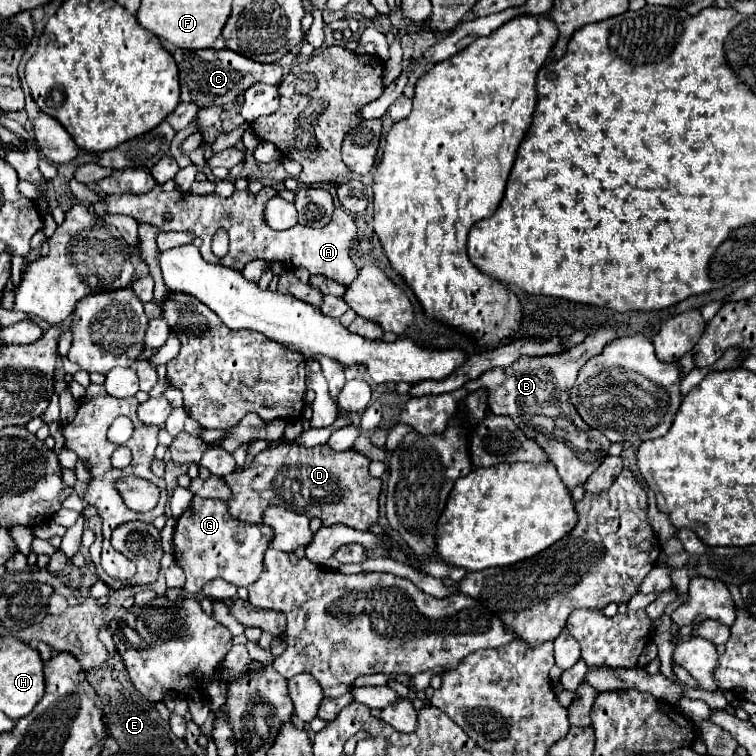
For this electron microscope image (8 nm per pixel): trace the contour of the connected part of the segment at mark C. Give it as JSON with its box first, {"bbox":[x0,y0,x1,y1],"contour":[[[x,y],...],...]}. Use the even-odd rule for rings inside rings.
{"bbox":[162,43,282,109],"contour":[[[162,43],[166,51],[172,53],[172,57],[178,63],[180,71],[180,87],[182,87],[182,101],[194,101],[200,109],[210,105],[228,105],[234,101],[238,93],[244,93],[254,83],[268,83],[278,85],[282,79],[282,67],[278,63],[256,63],[244,55],[238,55],[232,49],[196,49],[196,51],[184,51],[178,47],[172,47],[172,43]]]}

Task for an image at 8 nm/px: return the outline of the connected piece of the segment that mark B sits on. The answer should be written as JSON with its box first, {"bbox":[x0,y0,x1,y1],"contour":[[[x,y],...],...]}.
{"bbox":[464,329,617,491],"contour":[[[598,329],[596,332],[589,333],[584,343],[574,345],[566,353],[552,355],[552,357],[536,357],[536,359],[524,357],[518,359],[508,369],[496,367],[464,385],[466,391],[476,391],[478,387],[486,389],[492,413],[512,415],[514,423],[530,439],[536,439],[540,447],[544,447],[568,491],[586,483],[590,473],[596,471],[596,467],[604,461],[610,447],[610,441],[600,431],[590,429],[580,419],[580,415],[576,413],[576,409],[568,399],[570,387],[576,381],[582,363],[586,363],[588,357],[600,354],[604,347],[616,338],[617,334],[614,330]]]}

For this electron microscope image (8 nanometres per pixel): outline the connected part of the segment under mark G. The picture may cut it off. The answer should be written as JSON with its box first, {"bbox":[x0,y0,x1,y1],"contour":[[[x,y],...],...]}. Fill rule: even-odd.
{"bbox":[174,495,272,595],"contour":[[[194,495],[190,507],[180,515],[174,529],[174,559],[184,569],[184,589],[192,595],[200,593],[202,585],[216,577],[236,587],[248,587],[260,577],[262,559],[272,537],[272,527],[252,525],[232,517],[226,501]]]}

